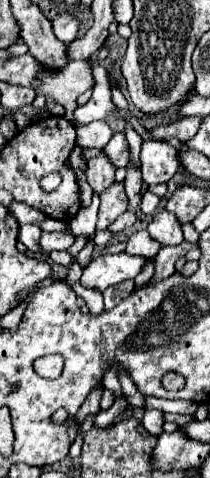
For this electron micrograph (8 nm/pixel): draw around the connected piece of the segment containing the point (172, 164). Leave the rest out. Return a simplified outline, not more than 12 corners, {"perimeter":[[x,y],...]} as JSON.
{"perimeter":[[142,142],[142,180],[168,182],[178,170],[174,146]]}

